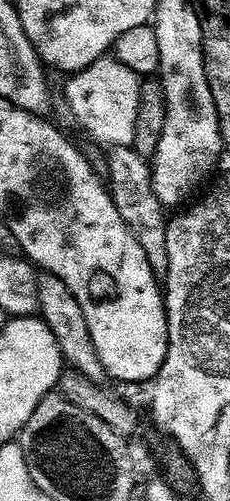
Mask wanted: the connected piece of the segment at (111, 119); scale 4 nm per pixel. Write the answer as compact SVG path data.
M103 55L88 68L71 74L66 81L66 101L87 133L106 147L131 146L139 103L139 76L122 62Z

